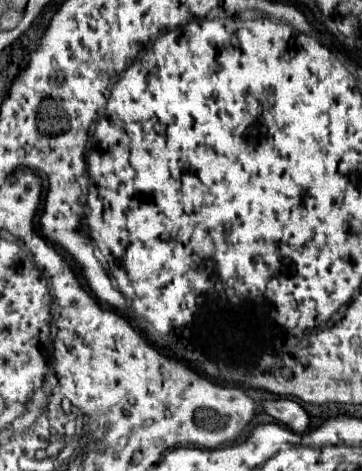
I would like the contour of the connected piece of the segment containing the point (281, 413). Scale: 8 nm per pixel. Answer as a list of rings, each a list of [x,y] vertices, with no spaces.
[[[280,398],[280,400],[270,400],[270,402],[264,402],[262,408],[272,416],[276,418],[278,422],[286,424],[290,430],[298,432],[298,434],[304,434],[308,428],[310,428],[310,416],[306,414],[306,410],[294,402],[294,400],[288,400],[288,398]]]

